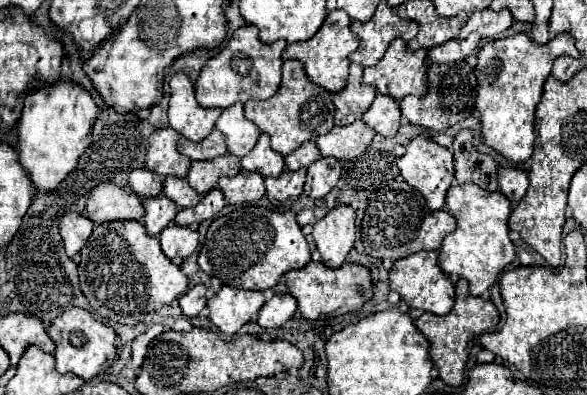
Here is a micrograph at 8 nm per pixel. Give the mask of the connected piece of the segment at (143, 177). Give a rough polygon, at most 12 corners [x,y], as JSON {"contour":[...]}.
{"contour":[[145,168],[129,174],[129,186],[139,198],[163,192],[163,178]]}

